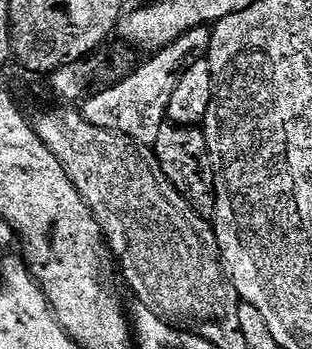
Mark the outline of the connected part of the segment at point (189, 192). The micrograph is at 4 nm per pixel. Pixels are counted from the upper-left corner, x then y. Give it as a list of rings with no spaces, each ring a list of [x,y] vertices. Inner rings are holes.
[[[166,123],[158,131],[155,143],[156,158],[162,167],[162,175],[174,183],[174,187],[190,203],[190,207],[199,217],[212,219],[216,216],[216,183],[218,169],[214,158],[208,152],[206,135],[203,128],[194,125],[174,125]]]

